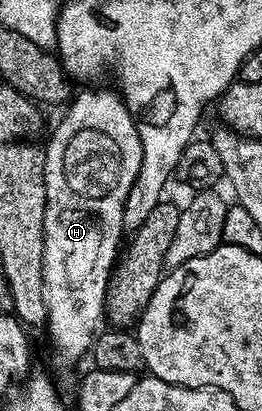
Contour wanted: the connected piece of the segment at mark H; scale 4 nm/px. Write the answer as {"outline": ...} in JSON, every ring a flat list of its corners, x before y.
{"outline":[[86,87,83,93,75,92,72,100,65,106,66,114,62,122,54,129,50,142,44,145,46,158,44,159,44,191,46,192,46,210,44,211,44,303,46,304,45,332,50,332,50,341,58,352,62,361,78,361,82,356,91,352,96,334,103,328,106,316,106,290,110,288,110,279,119,260,118,244,122,241,124,230,122,220,124,219,124,203,128,199,128,191,136,183,136,175,140,171,142,162,142,144,138,134,138,124,130,113,125,101,117,92,110,89,94,89,98,87]]}

